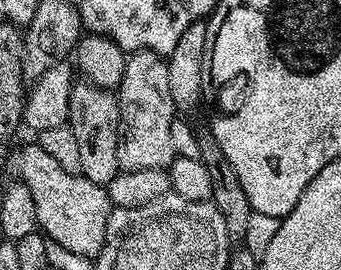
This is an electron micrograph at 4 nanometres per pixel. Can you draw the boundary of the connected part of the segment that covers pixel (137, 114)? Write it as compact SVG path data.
M149 49L130 52L125 59L123 79L115 90L121 104L121 134L117 144L117 167L121 171L168 169L177 156L172 123L175 118L171 82L167 76L168 60Z

